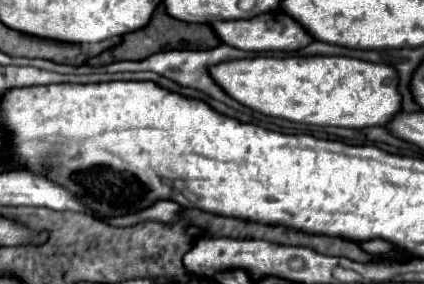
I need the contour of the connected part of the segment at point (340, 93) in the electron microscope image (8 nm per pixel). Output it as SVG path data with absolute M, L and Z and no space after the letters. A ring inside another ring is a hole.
M287 56L245 58L211 68L213 80L237 102L303 124L365 128L385 126L401 112L397 70L347 56Z

